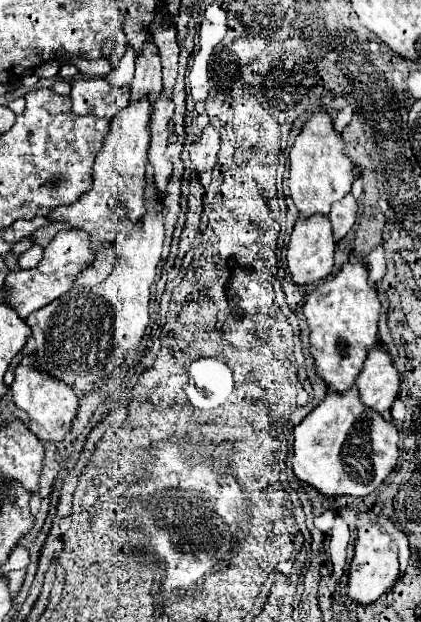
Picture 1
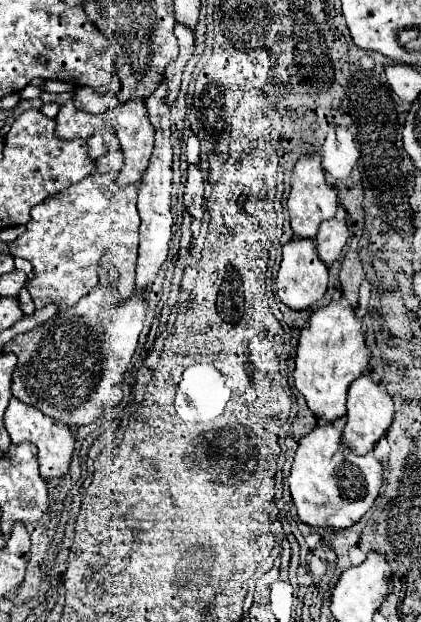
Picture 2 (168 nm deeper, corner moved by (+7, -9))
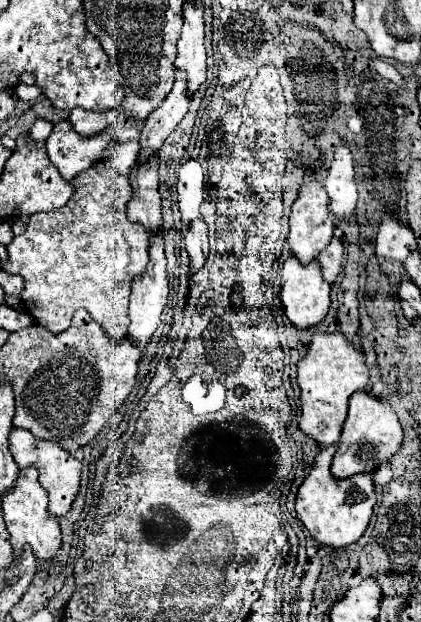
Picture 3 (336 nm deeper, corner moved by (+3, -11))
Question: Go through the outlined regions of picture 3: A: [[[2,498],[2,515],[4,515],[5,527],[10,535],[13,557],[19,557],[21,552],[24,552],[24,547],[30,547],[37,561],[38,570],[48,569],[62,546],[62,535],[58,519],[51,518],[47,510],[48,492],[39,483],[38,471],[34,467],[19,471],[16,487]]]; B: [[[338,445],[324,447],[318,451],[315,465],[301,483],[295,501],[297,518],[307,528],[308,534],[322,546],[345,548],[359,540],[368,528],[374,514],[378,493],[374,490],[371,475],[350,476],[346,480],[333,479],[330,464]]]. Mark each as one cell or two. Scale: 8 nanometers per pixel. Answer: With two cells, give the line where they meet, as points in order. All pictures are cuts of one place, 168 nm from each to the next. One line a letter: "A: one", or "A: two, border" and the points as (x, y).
A: one
B: one

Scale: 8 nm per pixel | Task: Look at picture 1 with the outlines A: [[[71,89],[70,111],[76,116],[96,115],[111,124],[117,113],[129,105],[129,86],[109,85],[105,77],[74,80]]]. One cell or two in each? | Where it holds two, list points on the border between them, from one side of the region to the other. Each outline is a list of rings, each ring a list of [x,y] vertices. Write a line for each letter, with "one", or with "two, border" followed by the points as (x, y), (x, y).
A: one

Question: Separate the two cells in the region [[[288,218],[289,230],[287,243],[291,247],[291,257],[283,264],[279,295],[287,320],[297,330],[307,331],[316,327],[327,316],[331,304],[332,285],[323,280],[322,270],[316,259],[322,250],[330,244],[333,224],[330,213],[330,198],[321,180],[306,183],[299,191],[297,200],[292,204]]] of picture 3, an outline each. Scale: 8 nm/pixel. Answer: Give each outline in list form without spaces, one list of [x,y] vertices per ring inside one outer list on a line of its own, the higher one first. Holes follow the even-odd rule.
[[[314,180],[306,183],[299,191],[297,200],[292,204],[291,215],[288,218],[289,230],[287,243],[291,247],[291,255],[299,260],[300,264],[314,263],[322,250],[330,244],[333,236],[333,230],[336,228],[333,224],[330,213],[330,198],[324,188],[321,180]]]
[[[291,255],[284,263],[280,279],[281,289],[278,295],[282,300],[283,311],[287,320],[297,330],[310,330],[320,324],[329,312],[329,305],[332,300],[330,298],[330,293],[333,290],[332,285],[325,283],[325,280],[323,280],[322,270],[317,261],[304,266]]]

